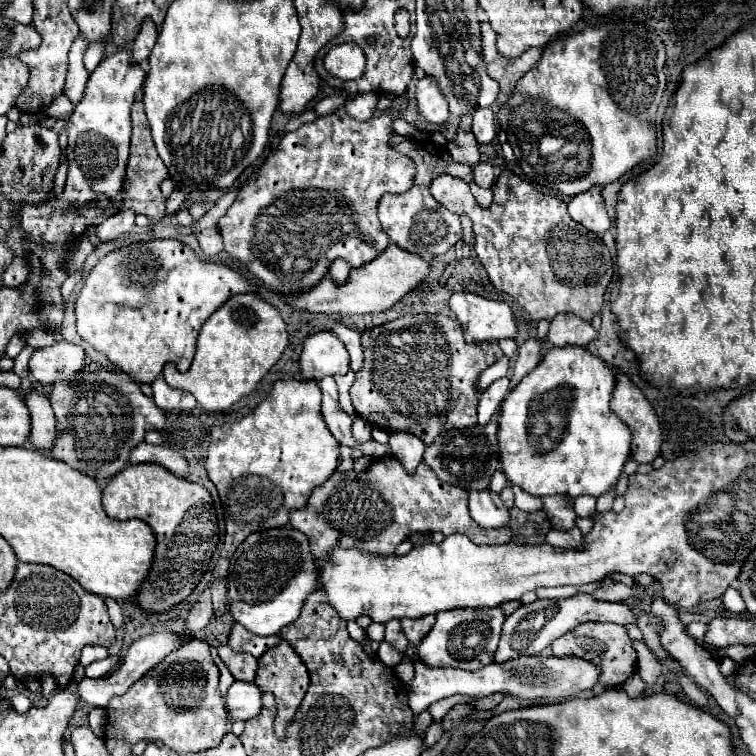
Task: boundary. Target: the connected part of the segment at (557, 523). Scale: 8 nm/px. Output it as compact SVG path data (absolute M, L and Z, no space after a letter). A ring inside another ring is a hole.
M543 496L543 510L547 514L547 520L553 524L553 528L571 528L575 524L575 512L569 506L569 502L561 496Z

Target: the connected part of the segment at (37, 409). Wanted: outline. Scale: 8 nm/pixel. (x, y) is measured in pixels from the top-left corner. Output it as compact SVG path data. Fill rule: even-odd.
M31 388L23 394L23 402L27 404L29 414L31 414L29 442L33 444L33 448L49 450L55 440L55 416L49 404L49 398L41 390Z

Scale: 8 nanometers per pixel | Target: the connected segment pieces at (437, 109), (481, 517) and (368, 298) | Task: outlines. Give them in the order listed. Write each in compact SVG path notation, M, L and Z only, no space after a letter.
M425 76L417 82L415 100L417 100L417 110L421 118L425 118L427 122L443 124L449 118L447 100L443 98L437 82L431 76Z
M491 490L469 492L471 518L483 528L505 528L511 524L511 512L503 506L499 494Z
M389 244L383 254L379 254L375 260L371 260L365 266L353 268L345 284L333 282L329 276L325 276L315 288L301 296L287 298L289 304L301 310L309 312L337 312L337 314L367 314L367 312L385 312L393 304L397 304L407 292L413 292L419 288L421 280L427 278L431 272L431 264L421 258L413 256L411 252L399 248L397 244Z

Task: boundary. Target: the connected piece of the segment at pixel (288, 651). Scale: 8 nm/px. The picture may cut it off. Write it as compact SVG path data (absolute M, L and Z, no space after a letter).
M281 642L279 646L267 650L261 658L259 658L259 668L257 668L257 676L255 676L255 686L261 692L271 692L275 696L277 702L277 718L273 724L275 736L279 740L285 738L285 730L287 724L291 722L291 718L295 716L295 712L299 710L299 704L303 700L303 696L307 694L309 688L309 672L303 664L303 660L293 652L293 648L287 642Z

